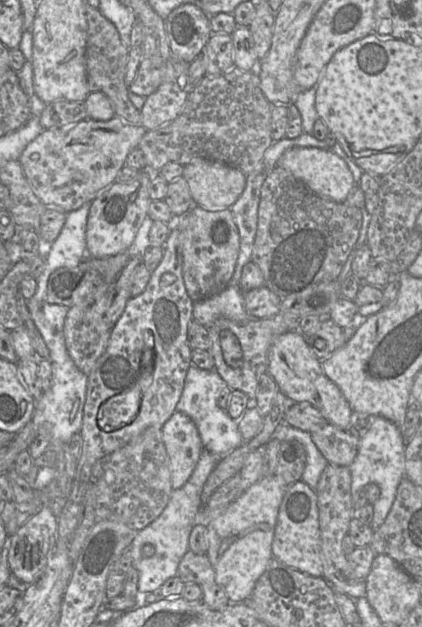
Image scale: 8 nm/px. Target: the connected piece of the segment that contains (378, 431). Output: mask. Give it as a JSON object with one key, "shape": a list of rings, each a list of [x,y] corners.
{"shape":[[[381,416],[370,417],[370,425],[361,433],[358,453],[350,466],[351,494],[354,504],[359,498],[360,491],[367,484],[375,483],[380,487],[380,497],[373,504],[374,517],[371,523],[373,530],[384,523],[395,500],[398,486],[402,478],[406,476],[405,445],[406,440],[401,429]]]}

